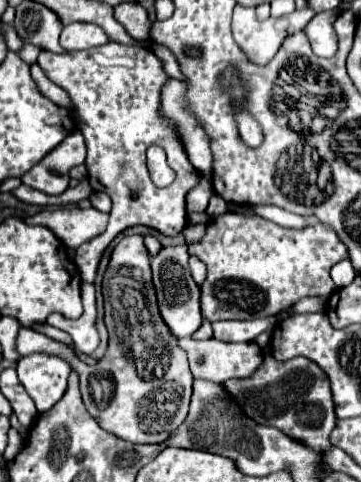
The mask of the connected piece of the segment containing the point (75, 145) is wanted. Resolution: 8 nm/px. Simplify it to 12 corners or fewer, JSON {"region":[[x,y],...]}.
{"region":[[74,131],[22,177],[44,193],[62,193],[87,148]]}

